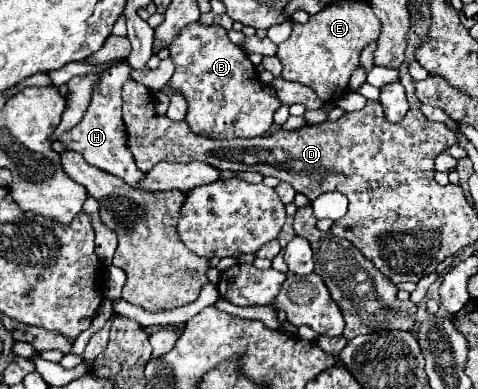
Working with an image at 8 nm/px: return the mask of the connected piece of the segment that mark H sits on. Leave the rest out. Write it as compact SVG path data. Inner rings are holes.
M126 61L112 63L110 69L106 69L102 73L102 79L94 89L86 115L82 117L82 121L76 127L72 127L68 133L64 133L60 137L60 141L66 149L82 153L82 157L90 165L94 165L106 173L112 173L134 187L142 179L144 173L138 171L134 157L130 155L130 147L126 147L126 123L122 123L122 85L124 85L124 81L132 79L130 71L132 71L132 67Z

